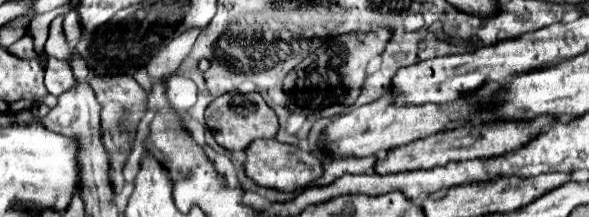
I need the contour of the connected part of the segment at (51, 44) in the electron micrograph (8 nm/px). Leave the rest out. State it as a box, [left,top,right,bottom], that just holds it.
[44,17,73,62]

